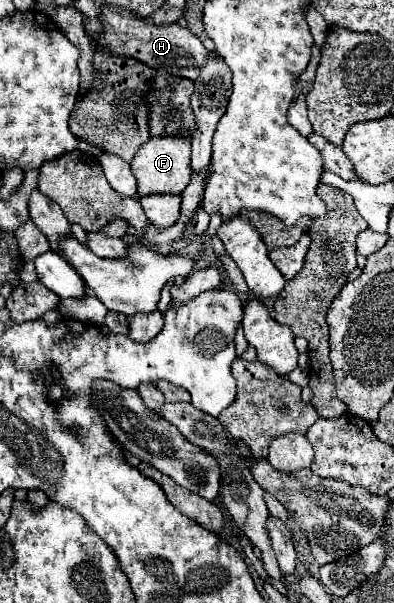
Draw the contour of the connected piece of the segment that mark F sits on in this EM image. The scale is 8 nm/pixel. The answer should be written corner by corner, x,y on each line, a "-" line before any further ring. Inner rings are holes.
152,137
142,145
132,165
132,175
138,181
138,197
146,195
180,195
192,177
190,167
190,139
188,137

